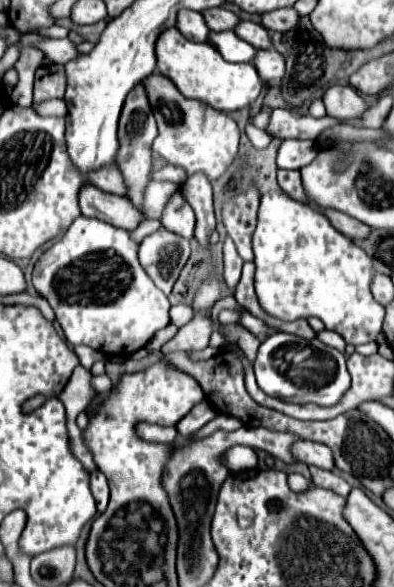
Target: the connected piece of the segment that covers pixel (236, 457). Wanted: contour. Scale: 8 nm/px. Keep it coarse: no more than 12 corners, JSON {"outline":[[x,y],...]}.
{"outline":[[231,448],[227,464],[233,472],[257,466],[253,448]]}

